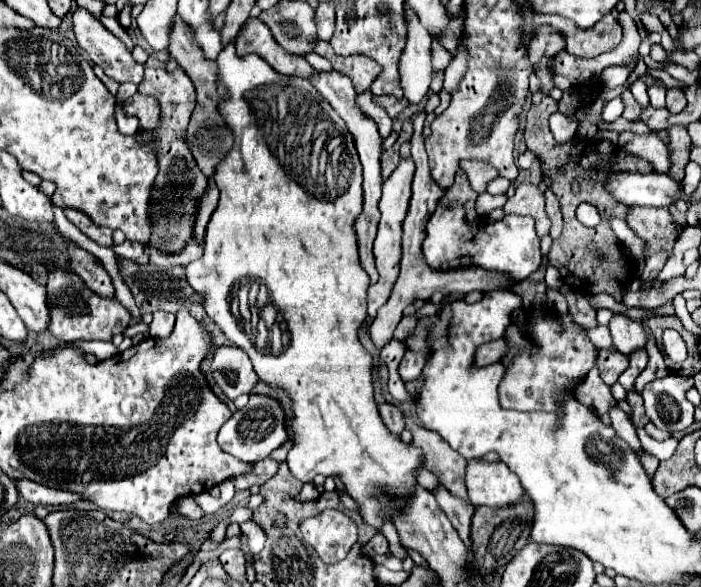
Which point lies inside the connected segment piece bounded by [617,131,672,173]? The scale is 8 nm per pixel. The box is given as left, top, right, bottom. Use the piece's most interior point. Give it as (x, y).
(650, 147)

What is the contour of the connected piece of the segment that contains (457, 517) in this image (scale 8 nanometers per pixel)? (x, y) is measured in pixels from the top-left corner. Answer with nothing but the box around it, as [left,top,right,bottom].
[434,485,474,547]

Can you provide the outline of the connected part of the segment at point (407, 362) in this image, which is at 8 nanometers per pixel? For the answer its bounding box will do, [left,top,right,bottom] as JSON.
[400,349,428,381]

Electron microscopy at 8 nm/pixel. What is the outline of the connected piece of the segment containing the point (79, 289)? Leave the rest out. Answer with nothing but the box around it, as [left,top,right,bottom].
[48,273,130,341]

